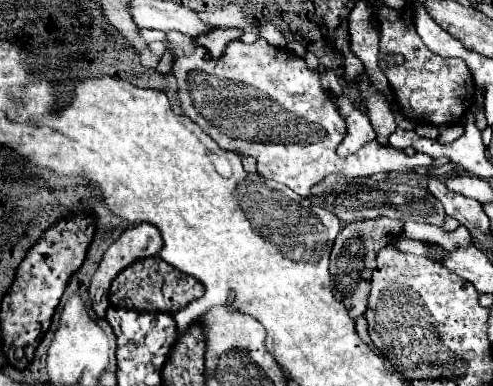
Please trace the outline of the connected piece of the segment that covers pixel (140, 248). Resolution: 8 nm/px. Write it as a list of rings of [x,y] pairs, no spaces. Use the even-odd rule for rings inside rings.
[[[140,223],[140,225],[134,225],[130,229],[126,229],[120,239],[116,239],[104,253],[94,277],[92,277],[92,283],[90,283],[90,299],[92,299],[92,307],[96,311],[98,317],[104,317],[106,315],[106,309],[110,307],[110,299],[108,299],[108,291],[110,291],[110,285],[112,281],[116,279],[116,275],[120,271],[124,271],[128,265],[132,265],[134,261],[140,261],[140,259],[146,259],[146,257],[152,257],[152,255],[158,255],[160,249],[162,249],[162,237],[160,237],[160,231],[152,225],[152,223]]]

